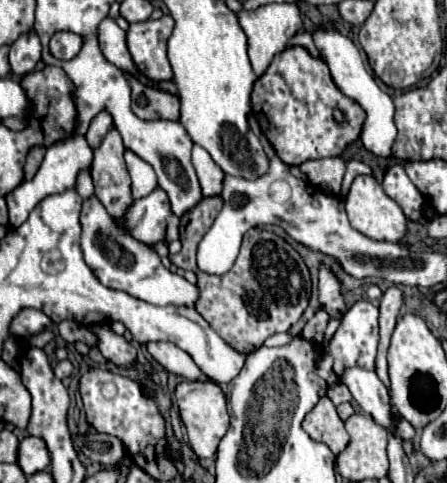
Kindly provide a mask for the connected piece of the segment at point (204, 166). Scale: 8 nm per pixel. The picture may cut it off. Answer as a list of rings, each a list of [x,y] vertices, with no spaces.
[[[193,145],[193,167],[195,168],[203,197],[217,196],[223,191],[223,169],[211,159],[211,155]]]

